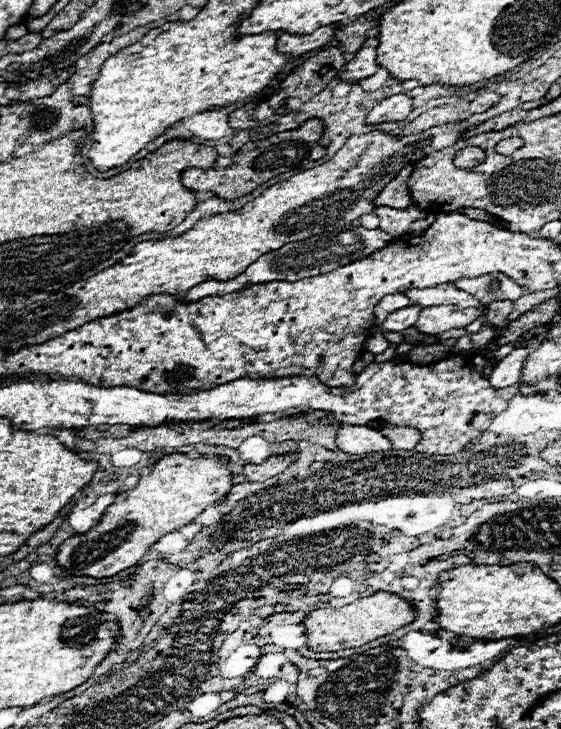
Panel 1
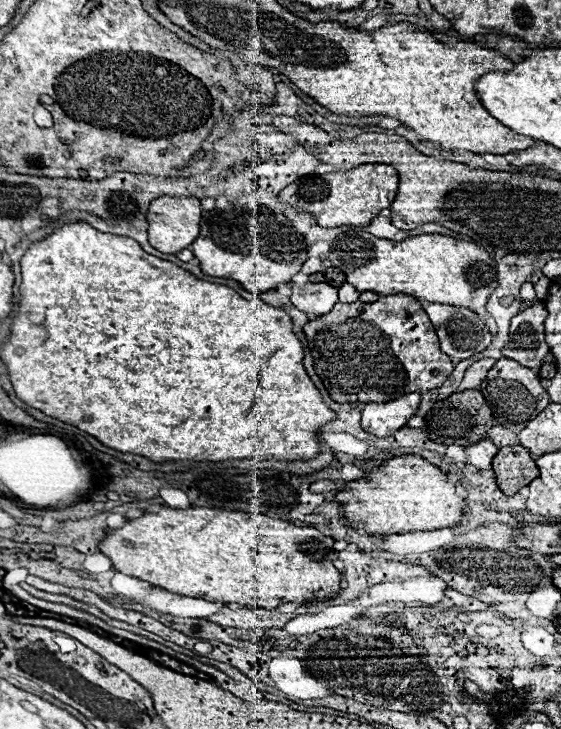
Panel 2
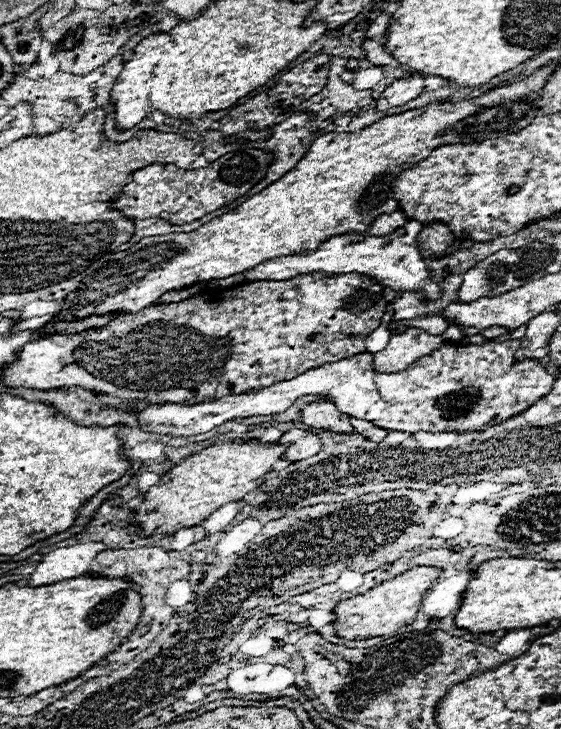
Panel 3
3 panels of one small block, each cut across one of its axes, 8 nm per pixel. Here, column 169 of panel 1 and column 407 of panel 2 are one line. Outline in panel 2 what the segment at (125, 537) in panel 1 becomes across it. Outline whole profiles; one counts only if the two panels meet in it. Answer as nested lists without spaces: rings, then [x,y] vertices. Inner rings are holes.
[[[416,454],[394,456],[376,472],[368,472],[364,478],[348,482],[336,496],[336,502],[342,504],[352,528],[372,536],[452,528],[460,524],[464,516],[464,498],[456,494],[456,484],[446,480],[446,472]]]

